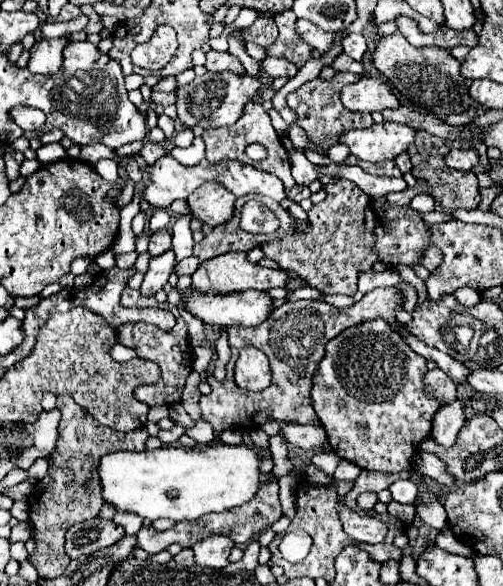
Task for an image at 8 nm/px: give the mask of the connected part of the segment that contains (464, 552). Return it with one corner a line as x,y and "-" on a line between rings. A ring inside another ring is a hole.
446,528
446,530
442,530
438,536
436,536
436,540
434,540
442,550
446,550
446,552
450,552
450,554
460,554
460,556
466,556
466,558
474,558
474,550
470,550
466,544
462,544
462,542
458,542
452,534
450,534
450,530

